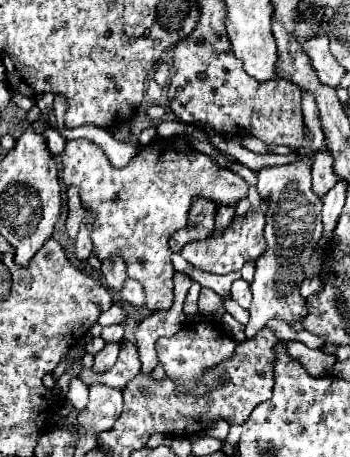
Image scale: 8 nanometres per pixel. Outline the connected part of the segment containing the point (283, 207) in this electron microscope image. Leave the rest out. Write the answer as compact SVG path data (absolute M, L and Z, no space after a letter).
M303 156L287 166L267 166L259 170L257 192L261 198L269 194L271 206L265 226L267 250L255 262L255 280L251 284L253 302L249 306L251 318L245 324L247 338L253 338L259 330L263 330L271 318L295 324L307 314L307 304L299 294L299 284L305 280L301 274L301 262L305 262L305 250L309 250L323 232L321 200L311 190L311 162L311 158Z

